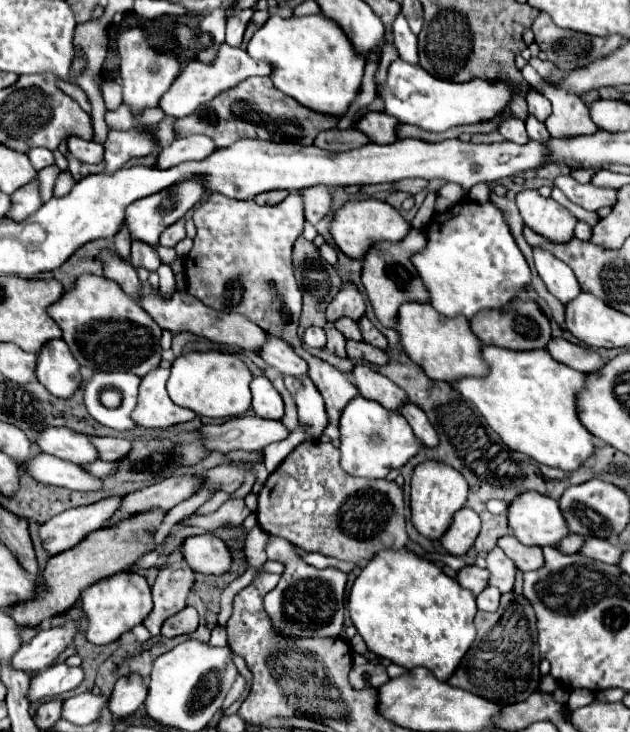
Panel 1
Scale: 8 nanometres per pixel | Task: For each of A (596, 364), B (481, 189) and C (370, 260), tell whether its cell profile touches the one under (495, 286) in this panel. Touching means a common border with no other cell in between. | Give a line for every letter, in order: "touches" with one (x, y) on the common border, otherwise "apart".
A: apart
B: touches (477, 202)
C: touches (417, 271)

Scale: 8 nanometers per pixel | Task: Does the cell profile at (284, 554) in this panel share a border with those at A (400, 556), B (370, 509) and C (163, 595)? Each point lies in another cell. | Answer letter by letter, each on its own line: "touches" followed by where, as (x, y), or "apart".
A: touches (345, 610)
B: touches (284, 538)
C: apart

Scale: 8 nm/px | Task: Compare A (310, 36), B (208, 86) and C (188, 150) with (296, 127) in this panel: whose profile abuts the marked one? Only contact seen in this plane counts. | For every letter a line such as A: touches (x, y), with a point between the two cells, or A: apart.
A: touches (299, 102)
B: touches (221, 92)
C: touches (200, 134)

